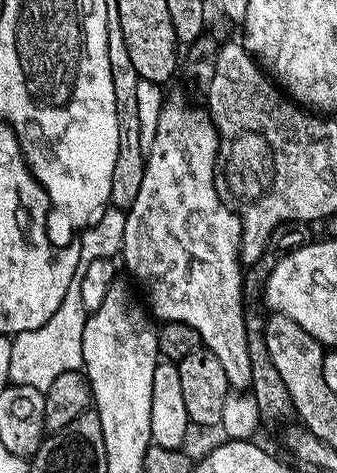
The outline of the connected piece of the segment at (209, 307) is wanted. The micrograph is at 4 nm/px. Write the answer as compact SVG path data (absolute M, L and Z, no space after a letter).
M167 99L163 103L156 126L156 138L152 138L148 145L140 194L136 194L136 202L132 202L132 206L125 209L126 221L120 259L126 263L127 270L138 279L137 287L146 291L146 296L150 299L149 311L159 321L180 322L195 328L204 347L216 354L216 358L220 358L220 366L224 366L224 374L228 374L230 385L242 386L242 383L245 385L252 378L245 326L246 312L244 307L242 308L242 217L227 203L223 193L214 189L218 145L218 129L205 107L186 108L182 100Z

